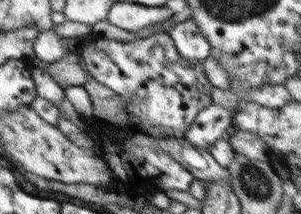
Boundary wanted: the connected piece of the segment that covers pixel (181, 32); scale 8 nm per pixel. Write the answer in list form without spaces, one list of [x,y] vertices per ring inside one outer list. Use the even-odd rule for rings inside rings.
[[[187,19],[173,25],[168,34],[172,37],[177,51],[181,57],[197,63],[207,59],[211,53],[209,41],[201,35],[195,21]]]

